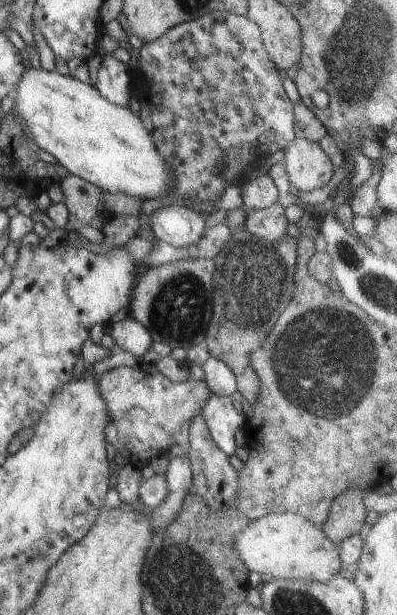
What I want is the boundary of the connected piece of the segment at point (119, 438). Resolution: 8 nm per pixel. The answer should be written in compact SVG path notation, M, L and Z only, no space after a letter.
M156 365L129 368L119 366L113 368L97 379L98 391L108 410L105 439L118 453L120 462L142 469L156 456L162 456L170 447L179 445L184 449L189 447L189 427L192 419L198 417L211 395L206 382L193 377L188 381L174 382L164 377Z

